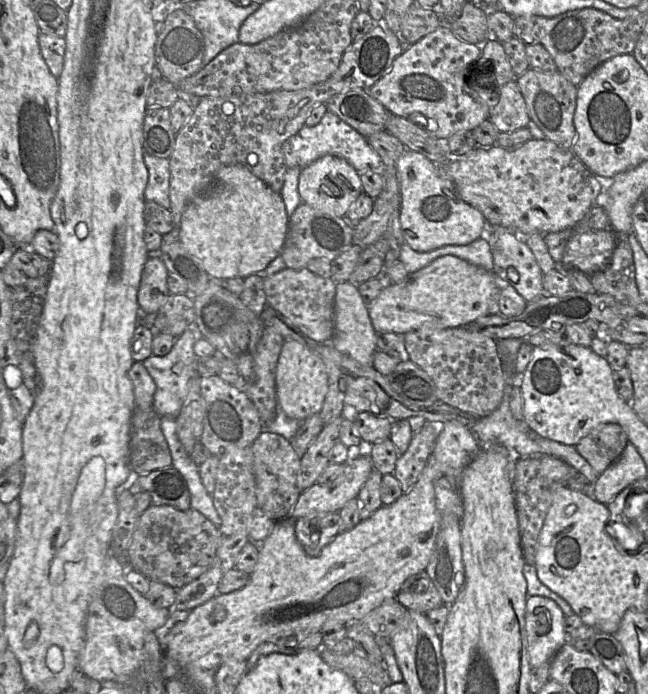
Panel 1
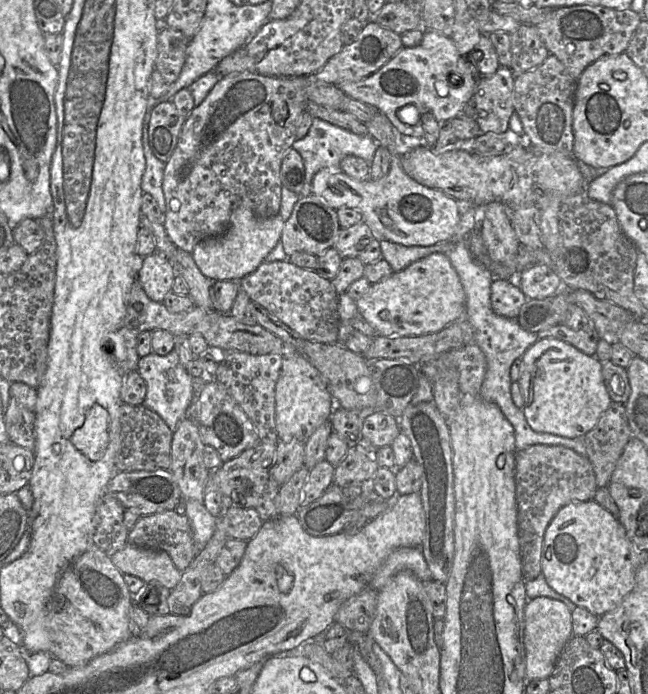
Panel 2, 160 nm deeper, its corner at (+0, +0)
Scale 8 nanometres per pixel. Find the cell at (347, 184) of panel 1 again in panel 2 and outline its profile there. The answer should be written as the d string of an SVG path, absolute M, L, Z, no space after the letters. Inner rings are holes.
M378 111L368 122L365 122L368 134L391 153L391 167L387 175L379 180L371 178L358 181L342 171L320 170L311 184L312 194L322 198L328 206L337 210L341 207L354 208L361 212L363 222L371 229L375 240L388 240L404 246L431 246L452 238L460 220L458 201L441 190L422 185L408 176L401 166L401 155L398 153L396 128L389 118Z

